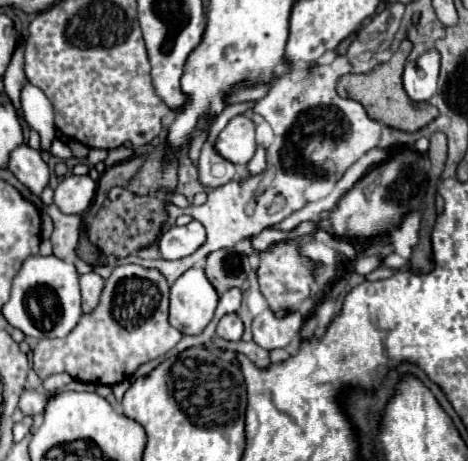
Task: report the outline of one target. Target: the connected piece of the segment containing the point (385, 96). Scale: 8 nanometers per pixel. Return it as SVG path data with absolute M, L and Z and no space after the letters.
M403 39L401 45L399 45L399 51L393 53L393 57L379 65L377 69L369 71L369 73L363 73L363 75L343 75L337 83L337 93L341 97L349 97L349 99L355 99L359 101L371 119L375 121L381 121L393 129L401 129L401 131L419 131L421 127L425 127L429 121L433 121L437 115L439 115L439 109L435 111L433 105L429 103L417 103L417 101L411 101L407 97L407 93L403 91L403 67L405 67L405 61L407 61L407 55L411 51L411 41L409 39Z

